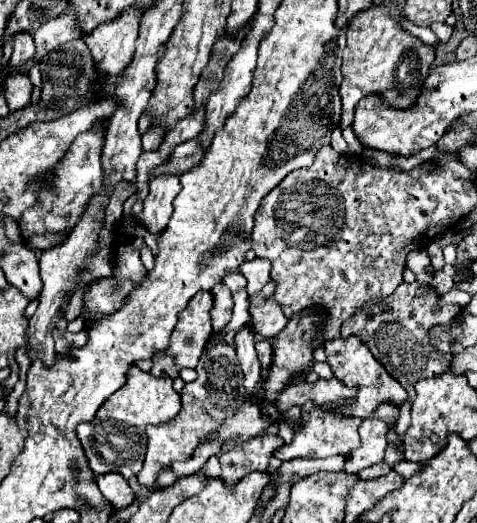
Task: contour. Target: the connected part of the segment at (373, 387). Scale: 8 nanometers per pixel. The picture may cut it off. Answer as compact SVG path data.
M357 336L327 340L323 346L325 346L325 352L327 352L327 362L333 368L333 374L339 380L343 380L347 386L359 386L359 394L357 394L355 406L341 408L339 412L345 412L345 414L351 414L351 416L369 418L371 412L383 400L389 400L389 402L395 402L395 404L401 404L403 400L407 400L405 388L375 360L375 356L371 356L371 350L367 348L367 344L361 342Z

